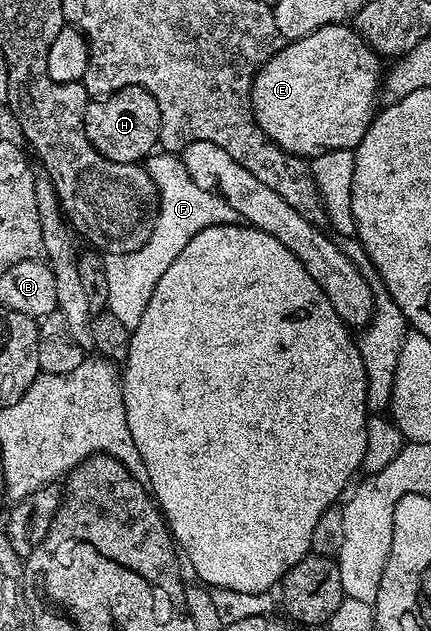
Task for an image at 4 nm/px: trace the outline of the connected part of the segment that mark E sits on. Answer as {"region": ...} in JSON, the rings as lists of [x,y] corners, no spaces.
{"region":[[[350,24],[326,25],[313,31],[313,35],[305,35],[305,39],[286,42],[260,67],[251,88],[251,111],[268,139],[292,157],[314,159],[329,151],[354,151],[375,117],[375,100],[380,100],[384,80],[384,62]]]}

